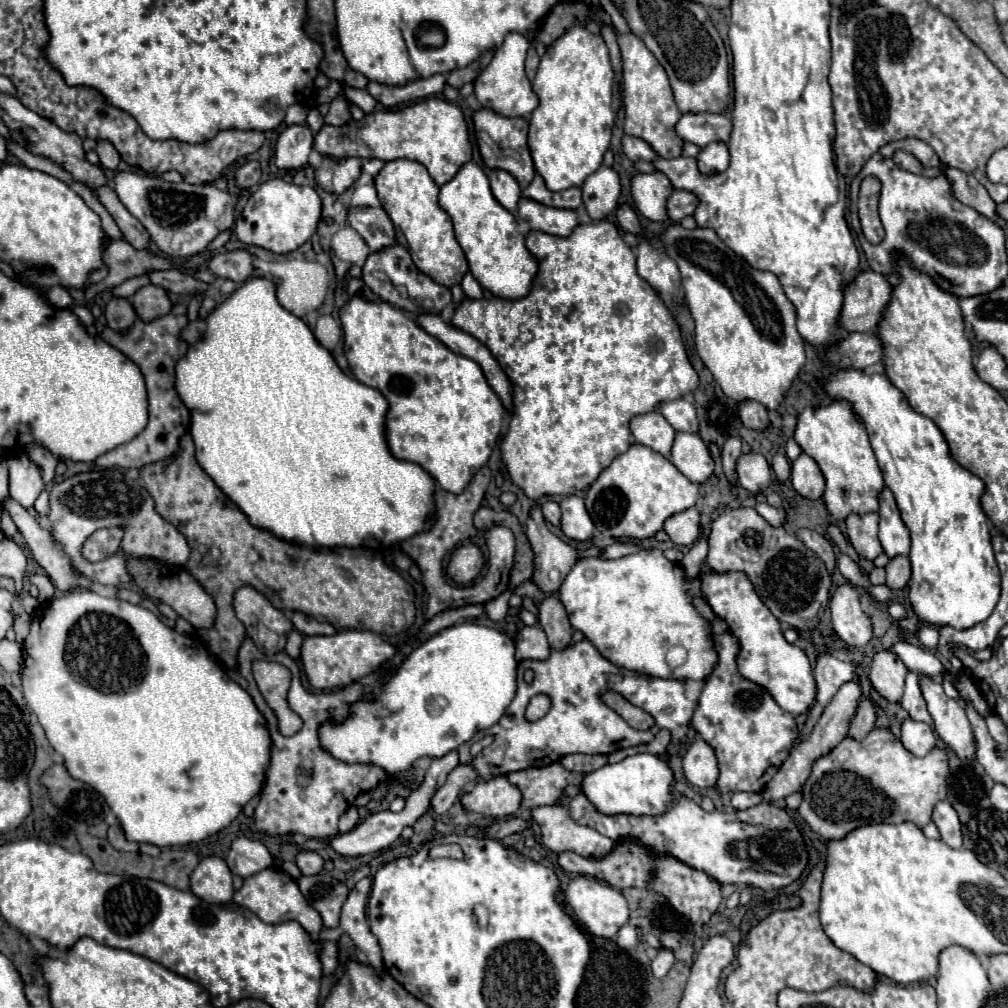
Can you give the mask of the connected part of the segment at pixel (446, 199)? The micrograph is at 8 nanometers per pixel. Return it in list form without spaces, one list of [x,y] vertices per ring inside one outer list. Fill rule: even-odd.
[[[466,162],[448,184],[440,186],[440,206],[452,218],[456,240],[480,286],[498,298],[516,300],[526,296],[536,274],[536,260],[526,250],[524,236],[516,230],[514,216],[492,196],[484,170],[474,162]]]

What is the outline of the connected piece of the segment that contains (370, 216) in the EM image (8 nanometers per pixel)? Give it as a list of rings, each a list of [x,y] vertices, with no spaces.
[[[350,208],[348,224],[364,238],[372,252],[396,244],[394,224],[384,208]]]

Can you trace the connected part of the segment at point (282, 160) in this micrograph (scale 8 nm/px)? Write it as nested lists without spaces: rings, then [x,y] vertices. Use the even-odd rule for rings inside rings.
[[[288,126],[276,142],[276,166],[278,168],[304,168],[312,152],[314,134],[308,126]]]

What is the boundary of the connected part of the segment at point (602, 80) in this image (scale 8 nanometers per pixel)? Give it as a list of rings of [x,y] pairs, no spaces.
[[[572,26],[542,56],[532,82],[540,104],[530,116],[528,146],[534,168],[544,178],[548,190],[558,192],[582,186],[602,166],[614,128],[614,112],[610,108],[612,78],[614,72],[604,40],[590,34],[584,26]]]

